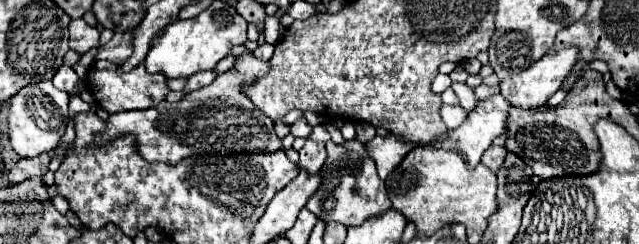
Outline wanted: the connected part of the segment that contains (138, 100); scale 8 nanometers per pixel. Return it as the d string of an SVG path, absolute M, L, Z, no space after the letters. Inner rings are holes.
M97 60L93 64L93 68L89 70L89 76L85 80L87 80L87 90L91 90L91 94L97 98L97 102L109 114L157 106L159 102L165 100L165 94L169 92L167 90L167 78L163 74L147 74L143 64L135 66L135 70L127 72L127 74L119 74L115 64L111 64L107 60Z

